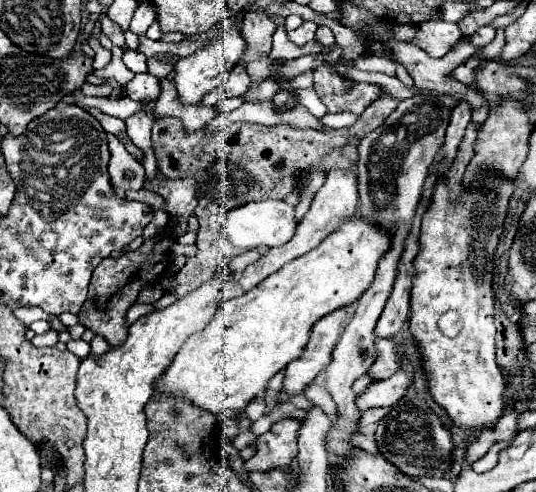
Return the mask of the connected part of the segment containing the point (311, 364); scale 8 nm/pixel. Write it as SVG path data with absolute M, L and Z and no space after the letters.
M353 305L335 309L333 313L325 315L311 327L309 343L305 345L301 357L293 359L285 369L283 391L279 395L281 403L287 401L291 395L301 393L303 387L309 385L319 371L325 371L325 367L331 363L331 353L339 341L339 335L351 311Z

